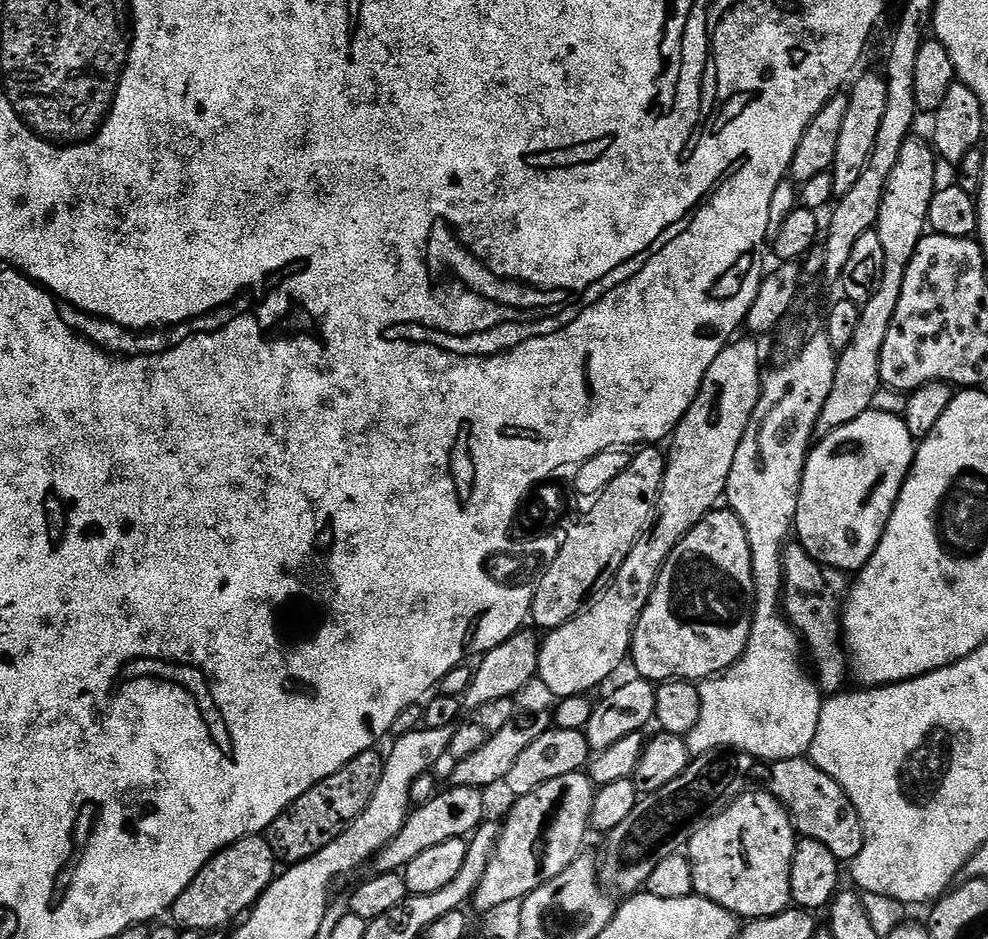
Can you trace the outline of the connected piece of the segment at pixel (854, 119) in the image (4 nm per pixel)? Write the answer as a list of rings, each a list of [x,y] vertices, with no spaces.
[[[868,72],[860,81],[851,85],[852,92],[847,93],[846,119],[842,122],[842,135],[838,137],[838,154],[834,154],[832,177],[834,178],[834,197],[850,194],[854,182],[862,178],[862,170],[870,162],[874,142],[878,142],[878,130],[882,127],[882,118],[886,115],[887,79],[876,72]]]

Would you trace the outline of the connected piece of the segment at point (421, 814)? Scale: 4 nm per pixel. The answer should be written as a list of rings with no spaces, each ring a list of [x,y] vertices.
[[[448,786],[445,792],[444,789],[437,791],[433,800],[409,811],[408,821],[404,823],[400,833],[374,858],[375,871],[400,872],[410,862],[414,862],[418,854],[430,850],[430,846],[438,846],[438,842],[471,837],[486,820],[484,796],[481,789],[470,786]]]

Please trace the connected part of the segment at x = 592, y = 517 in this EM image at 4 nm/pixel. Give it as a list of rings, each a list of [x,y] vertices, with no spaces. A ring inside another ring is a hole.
[[[659,447],[642,449],[621,477],[600,491],[595,502],[587,505],[584,524],[572,522],[559,554],[536,587],[530,620],[537,624],[537,629],[562,626],[589,607],[612,583],[632,547],[648,531],[656,514],[656,500],[668,465],[665,453],[656,448]]]

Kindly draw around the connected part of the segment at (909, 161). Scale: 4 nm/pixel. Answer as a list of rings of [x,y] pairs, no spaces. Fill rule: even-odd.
[[[913,134],[902,142],[902,154],[898,154],[898,162],[894,162],[894,170],[890,170],[890,178],[886,182],[886,190],[882,198],[880,213],[876,219],[874,231],[882,238],[882,250],[886,254],[882,286],[863,304],[858,318],[858,331],[854,334],[854,342],[839,353],[834,374],[834,387],[826,398],[826,406],[822,406],[822,414],[818,414],[816,423],[817,441],[825,440],[834,430],[854,422],[862,414],[871,409],[874,394],[882,387],[880,383],[880,363],[882,362],[882,346],[886,342],[886,333],[890,331],[890,322],[894,318],[894,310],[898,310],[898,298],[902,294],[902,282],[906,278],[906,270],[918,250],[918,242],[926,234],[930,202],[934,198],[938,181],[936,181],[936,149],[927,139]]]

